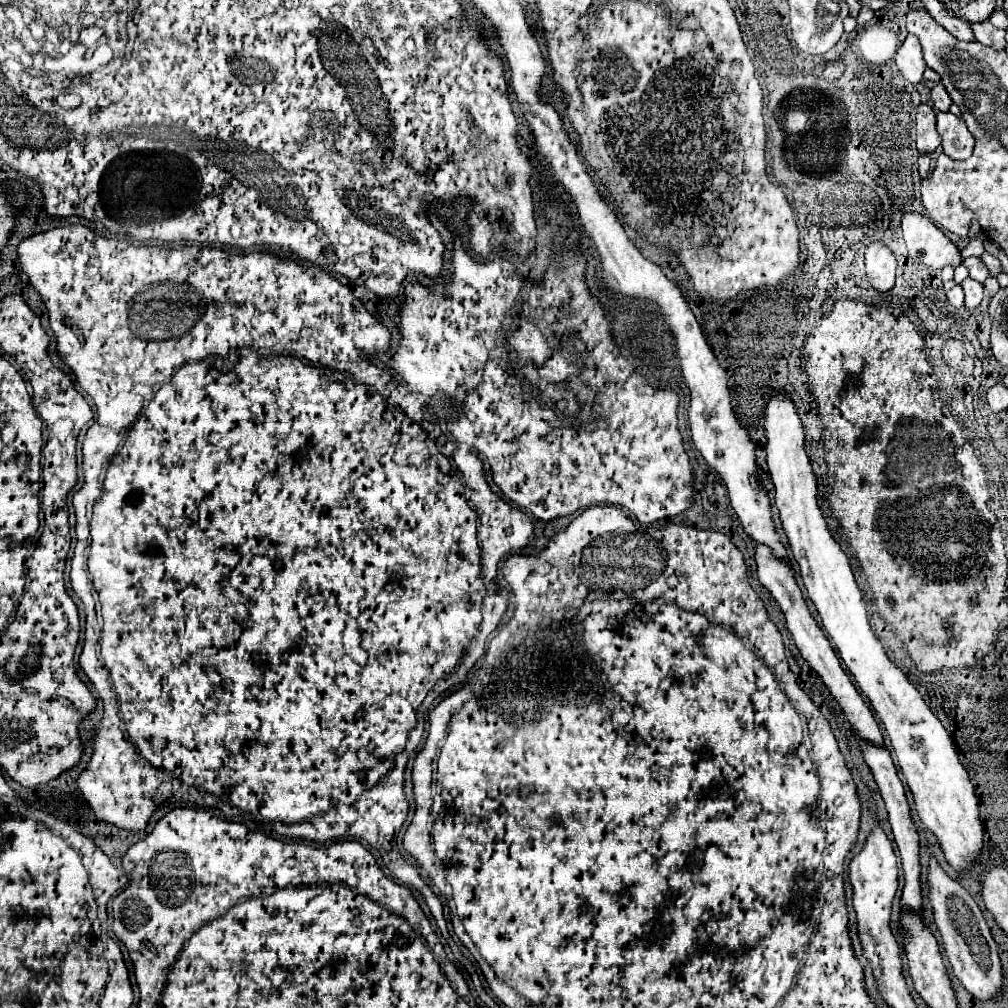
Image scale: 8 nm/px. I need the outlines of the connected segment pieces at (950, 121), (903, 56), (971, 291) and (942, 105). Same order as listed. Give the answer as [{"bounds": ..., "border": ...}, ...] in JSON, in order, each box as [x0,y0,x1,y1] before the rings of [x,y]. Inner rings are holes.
[{"bounds":[937,113,973,159],"border":[[[937,113],[937,131],[943,139],[943,153],[951,159],[967,159],[973,153],[973,135],[961,117],[953,113]]]},{"bounds":[895,35,925,85],"border":[[[907,35],[907,39],[903,41],[903,45],[899,47],[897,55],[895,55],[895,63],[899,67],[899,71],[903,73],[903,77],[907,81],[911,81],[913,85],[923,81],[923,71],[925,71],[925,59],[921,53],[921,43],[915,35]]]},{"bounds":[961,277,983,309],"border":[[[967,277],[967,279],[961,283],[961,287],[963,287],[963,291],[965,291],[965,307],[967,307],[967,309],[979,307],[979,303],[983,301],[983,285],[977,283],[975,279],[969,279],[969,277]]]},{"bounds":[931,83,951,111],"border":[[[937,83],[933,89],[931,89],[931,99],[933,99],[933,107],[937,109],[937,111],[949,111],[949,107],[951,107],[951,97],[949,97],[949,93],[945,91],[945,87],[943,87],[943,83]]]}]

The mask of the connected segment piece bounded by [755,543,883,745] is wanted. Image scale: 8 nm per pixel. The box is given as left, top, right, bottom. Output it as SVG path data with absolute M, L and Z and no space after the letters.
M755 543L755 561L757 561L757 577L761 581L761 585L765 585L769 589L769 593L775 597L775 601L779 603L785 619L787 619L787 627L795 639L795 645L799 649L799 653L803 655L803 659L821 675L823 683L829 687L829 691L833 693L833 697L839 701L843 713L847 715L851 729L865 739L871 739L877 745L883 745L883 735L879 731L879 725L871 713L871 709L865 705L863 697L859 695L859 691L855 689L855 685L849 681L847 673L841 667L841 661L833 649L833 645L829 643L827 635L821 631L821 627L815 623L815 619L809 613L807 601L795 581L795 571L791 567L791 563L787 563L785 559L779 559L773 555L771 547L765 547L763 543Z

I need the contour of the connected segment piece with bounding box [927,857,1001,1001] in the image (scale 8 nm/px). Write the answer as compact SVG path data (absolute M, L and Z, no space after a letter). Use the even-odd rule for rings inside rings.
M929 857L927 865L927 889L929 889L929 901L935 925L943 939L945 955L953 967L955 977L963 983L963 987L975 997L975 999L991 999L1001 989L1001 963L997 955L997 945L991 937L991 931L985 923L985 917L975 903L975 899L969 895L969 891L955 883L939 865L937 857Z

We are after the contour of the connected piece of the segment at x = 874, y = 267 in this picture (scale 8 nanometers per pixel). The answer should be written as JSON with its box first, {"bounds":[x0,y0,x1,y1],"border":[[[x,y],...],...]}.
{"bounds":[865,241,897,291],"border":[[[871,241],[865,251],[865,269],[869,283],[879,291],[889,291],[895,285],[897,259],[881,241]]]}

